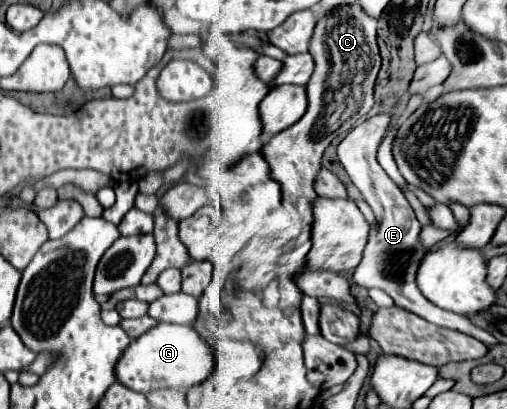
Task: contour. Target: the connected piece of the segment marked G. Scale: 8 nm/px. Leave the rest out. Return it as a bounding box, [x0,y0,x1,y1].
[117,322,215,392]

